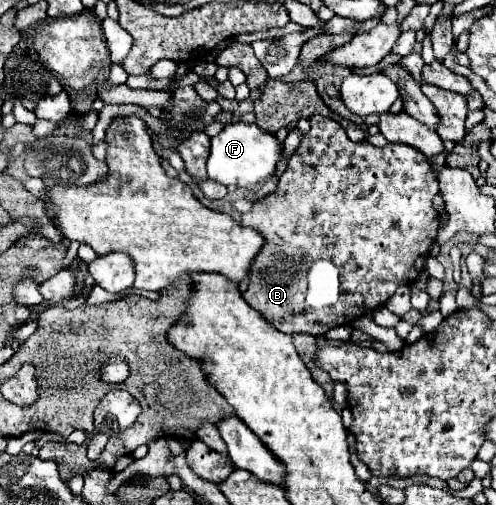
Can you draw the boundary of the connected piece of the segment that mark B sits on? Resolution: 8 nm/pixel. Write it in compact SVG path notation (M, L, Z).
M324 116L310 118L310 124L312 124L312 130L308 134L304 134L304 140L298 146L298 154L294 154L294 158L288 162L286 172L280 176L278 190L274 194L266 196L264 200L254 202L252 210L248 214L242 214L240 224L258 230L266 238L266 246L262 248L262 254L258 254L258 258L254 260L252 280L240 282L240 292L242 292L244 300L254 310L258 310L280 332L286 332L286 334L308 332L312 336L318 336L318 334L326 334L334 326L340 326L340 324L348 326L350 322L360 318L364 312L372 312L372 310L380 308L400 286L412 284L418 278L418 274L426 266L426 258L436 240L438 214L432 208L432 198L440 192L440 188L438 188L438 178L434 176L426 156L408 144L386 144L384 148L376 148L366 140L352 142L346 136L346 130L336 120L324 118Z

